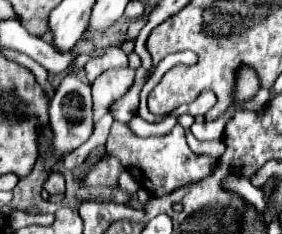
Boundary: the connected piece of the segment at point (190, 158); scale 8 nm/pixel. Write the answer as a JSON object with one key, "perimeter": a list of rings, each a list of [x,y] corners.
{"perimeter":[[[114,121],[108,141],[106,141],[106,149],[110,151],[110,155],[118,157],[120,163],[124,165],[124,169],[130,171],[130,175],[136,179],[136,183],[140,187],[144,187],[146,191],[150,191],[154,197],[162,197],[162,195],[174,191],[174,187],[182,187],[186,183],[200,181],[216,169],[216,159],[212,159],[208,155],[198,157],[190,151],[190,147],[186,143],[186,131],[182,125],[176,125],[164,137],[138,137],[124,123]]]}

